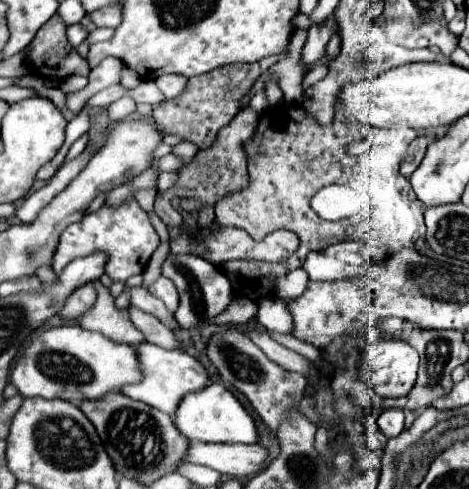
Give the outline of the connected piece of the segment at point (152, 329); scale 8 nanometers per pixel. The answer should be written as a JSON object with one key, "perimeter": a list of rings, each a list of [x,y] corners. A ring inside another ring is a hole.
{"perimeter":[[[129,307],[129,317],[131,323],[145,335],[145,341],[155,343],[163,349],[181,349],[181,341],[155,317],[151,317],[149,313],[143,313],[137,307]]]}

